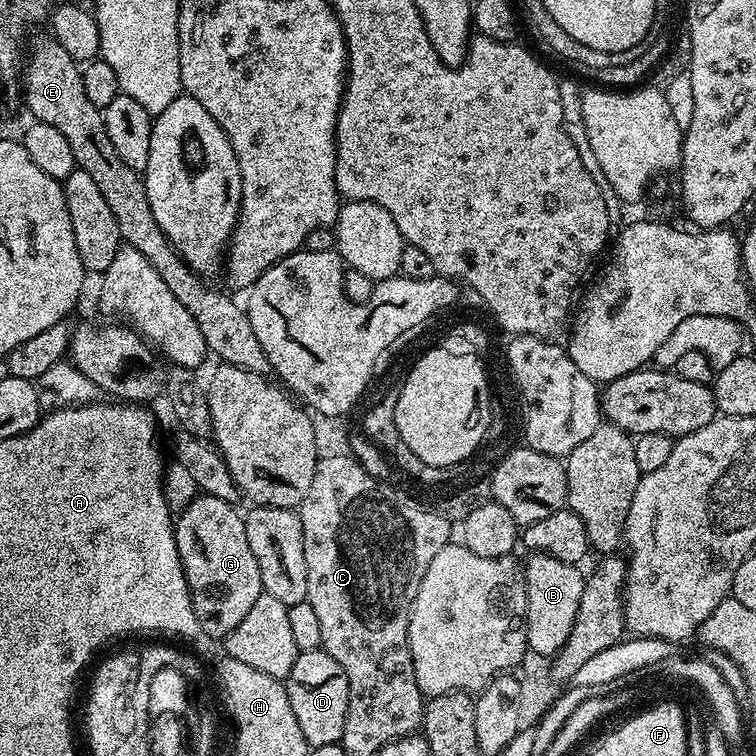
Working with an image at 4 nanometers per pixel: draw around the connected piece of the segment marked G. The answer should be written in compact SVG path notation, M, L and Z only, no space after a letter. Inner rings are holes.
M201 494L174 520L178 554L198 626L219 641L223 641L246 614L250 614L250 606L258 602L264 591L258 561L250 550L250 542L246 542L244 516L236 511L233 505L222 502L222 498Z

